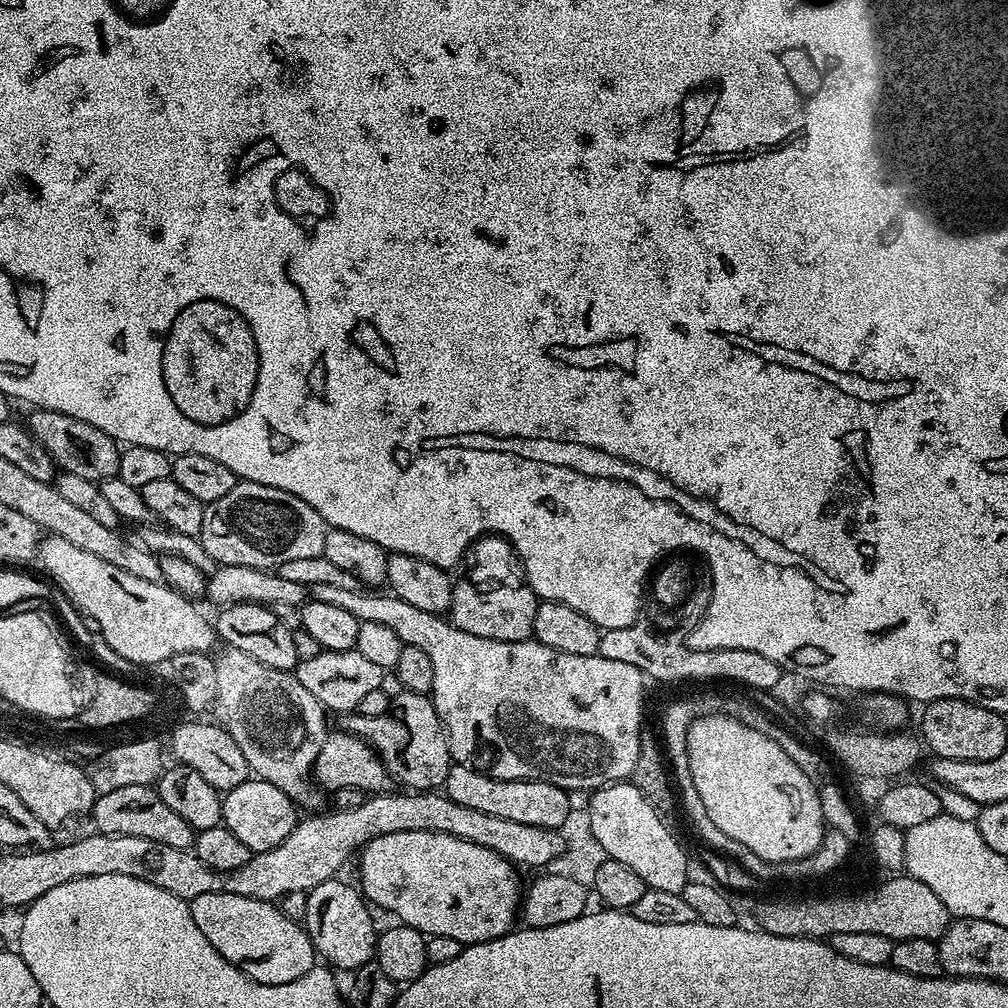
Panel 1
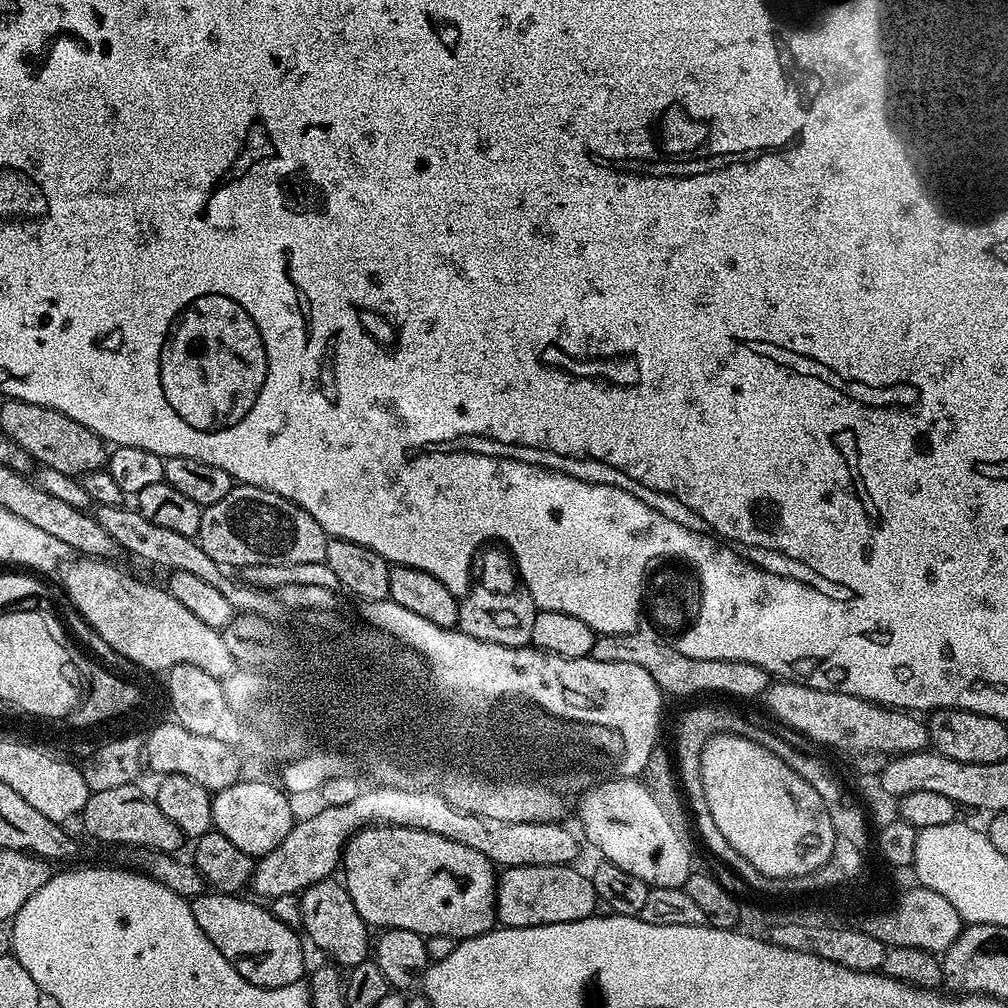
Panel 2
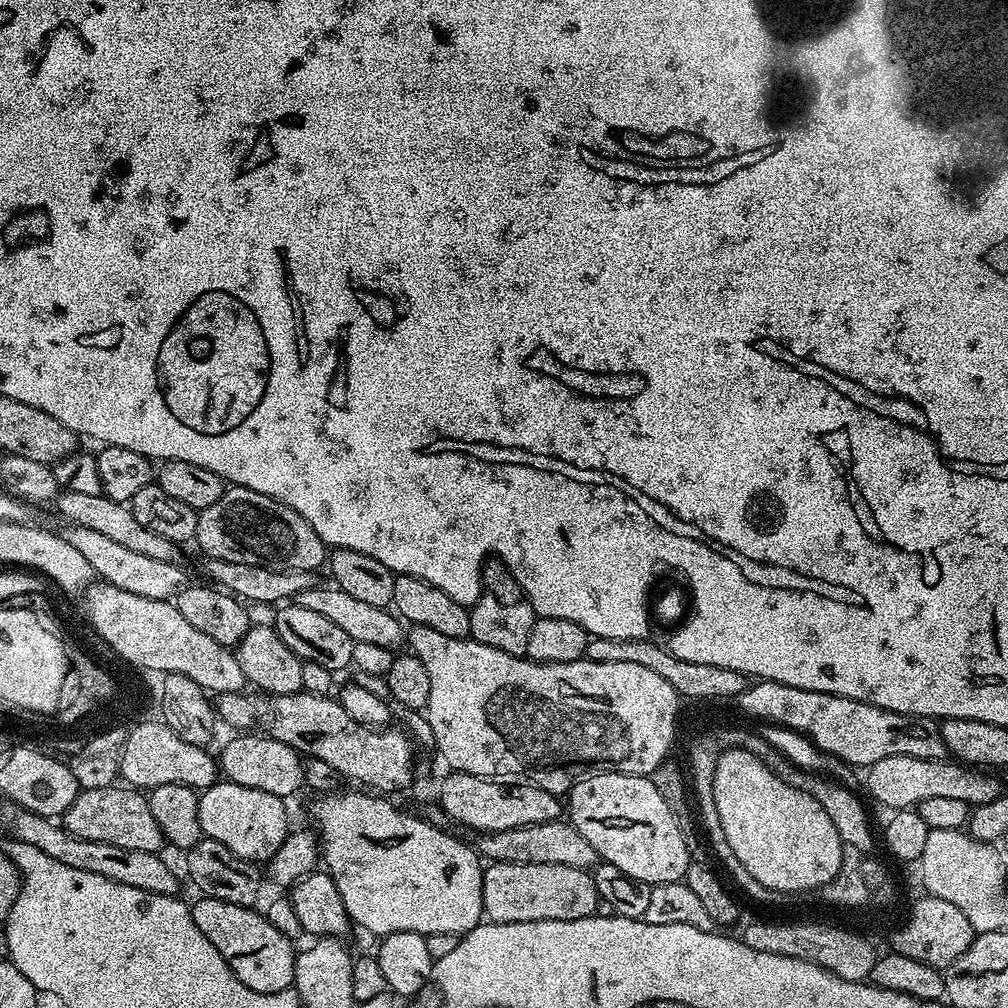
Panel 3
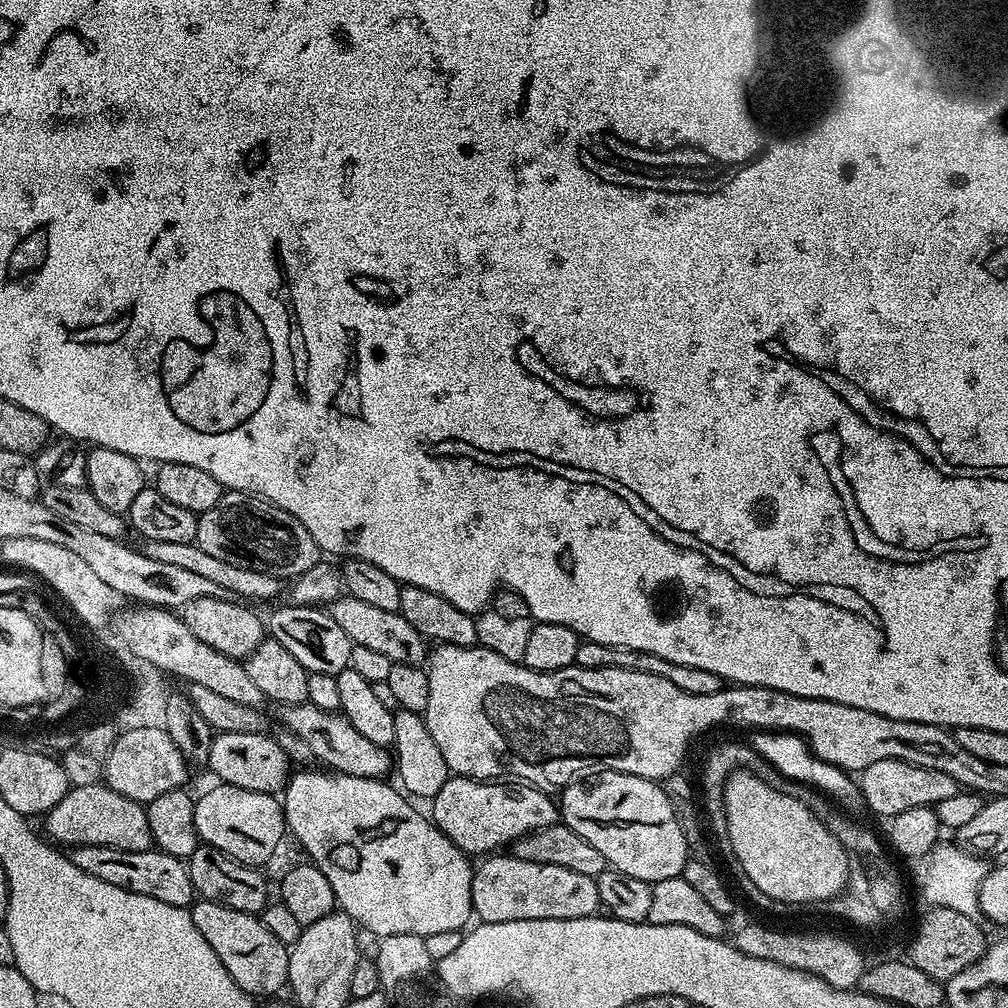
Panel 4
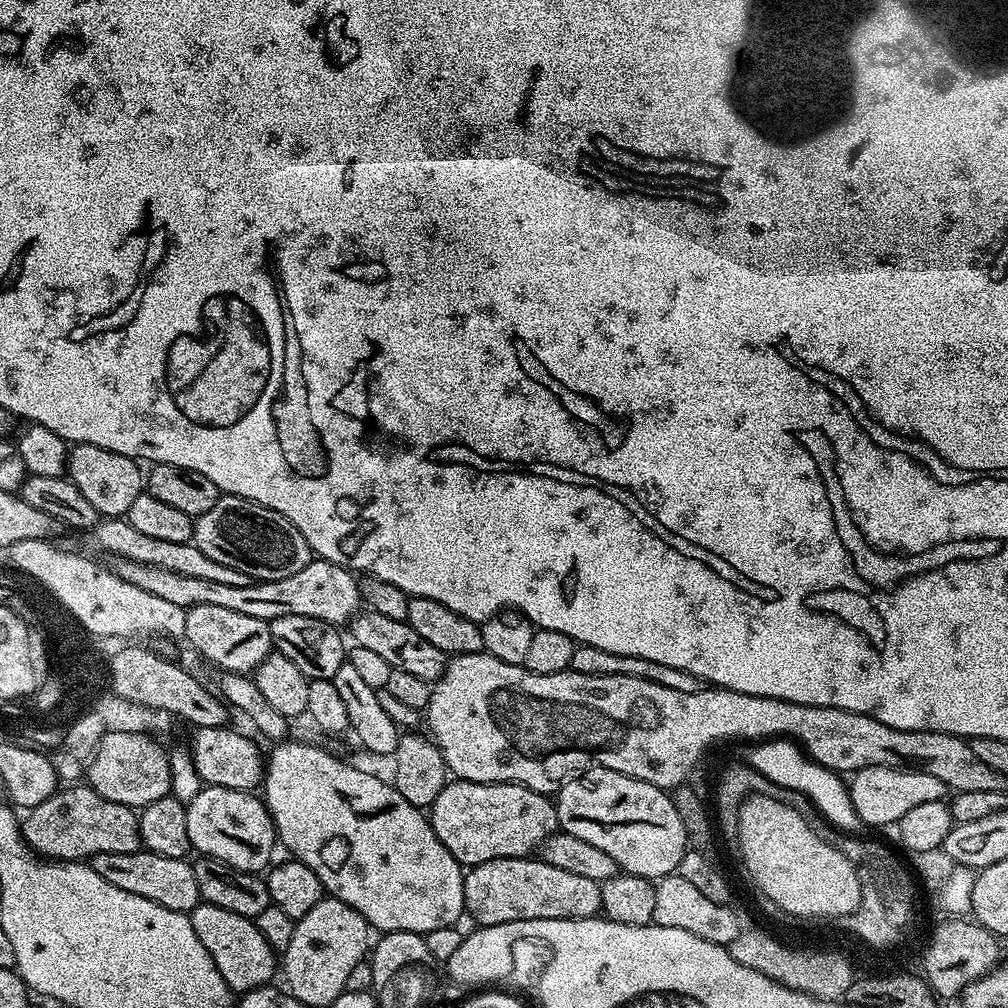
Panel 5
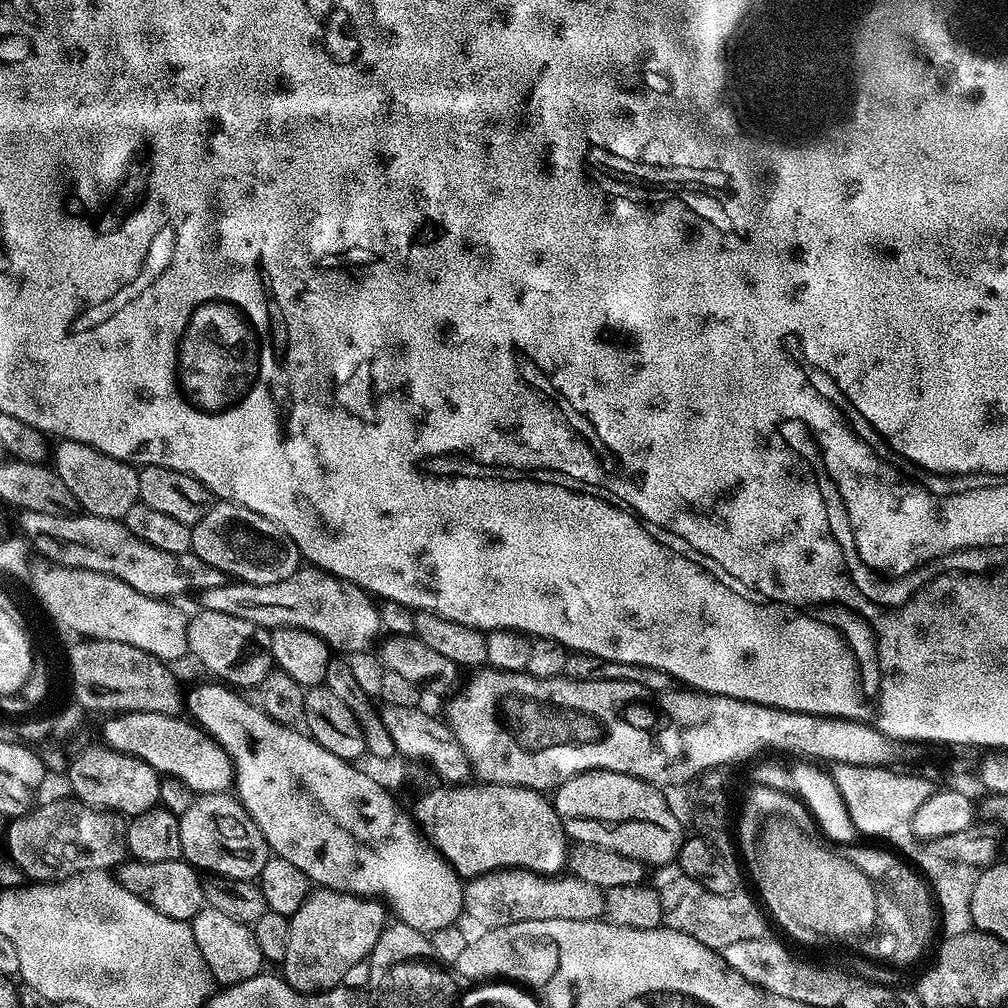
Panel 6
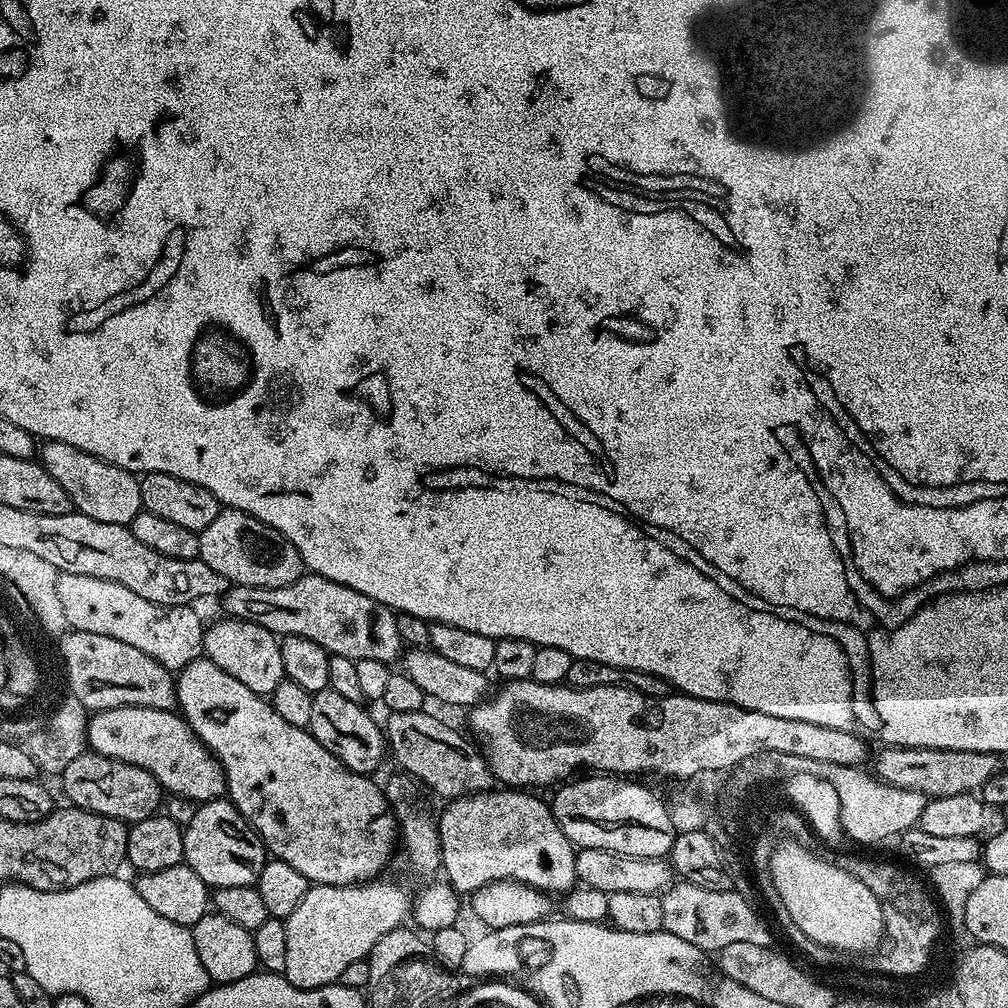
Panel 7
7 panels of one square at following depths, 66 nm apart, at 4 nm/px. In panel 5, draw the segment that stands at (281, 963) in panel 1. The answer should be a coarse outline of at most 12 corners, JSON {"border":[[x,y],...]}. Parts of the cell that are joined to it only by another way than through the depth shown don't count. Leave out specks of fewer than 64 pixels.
{"border":[[203,902],[190,915],[233,993],[273,983],[278,956],[253,917]]}

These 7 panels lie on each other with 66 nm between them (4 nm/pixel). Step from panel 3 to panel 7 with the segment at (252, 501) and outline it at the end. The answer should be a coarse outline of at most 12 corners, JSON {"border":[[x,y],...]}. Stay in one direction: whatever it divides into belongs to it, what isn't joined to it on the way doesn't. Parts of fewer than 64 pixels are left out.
{"border":[[221,507],[198,559],[229,585],[277,588],[305,575],[281,532]]}

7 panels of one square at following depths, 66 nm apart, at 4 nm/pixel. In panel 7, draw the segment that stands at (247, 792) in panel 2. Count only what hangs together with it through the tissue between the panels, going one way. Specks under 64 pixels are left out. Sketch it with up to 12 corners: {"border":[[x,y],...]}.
{"border":[[231,800],[183,825],[184,859],[209,889],[253,886],[260,835]]}

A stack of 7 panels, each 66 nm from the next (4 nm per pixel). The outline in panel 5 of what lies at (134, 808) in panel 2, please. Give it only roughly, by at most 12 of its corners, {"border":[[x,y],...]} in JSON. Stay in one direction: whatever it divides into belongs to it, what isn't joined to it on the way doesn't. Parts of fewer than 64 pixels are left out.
{"border":[[64,786],[27,809],[41,858],[88,862],[141,851],[139,815]]}

